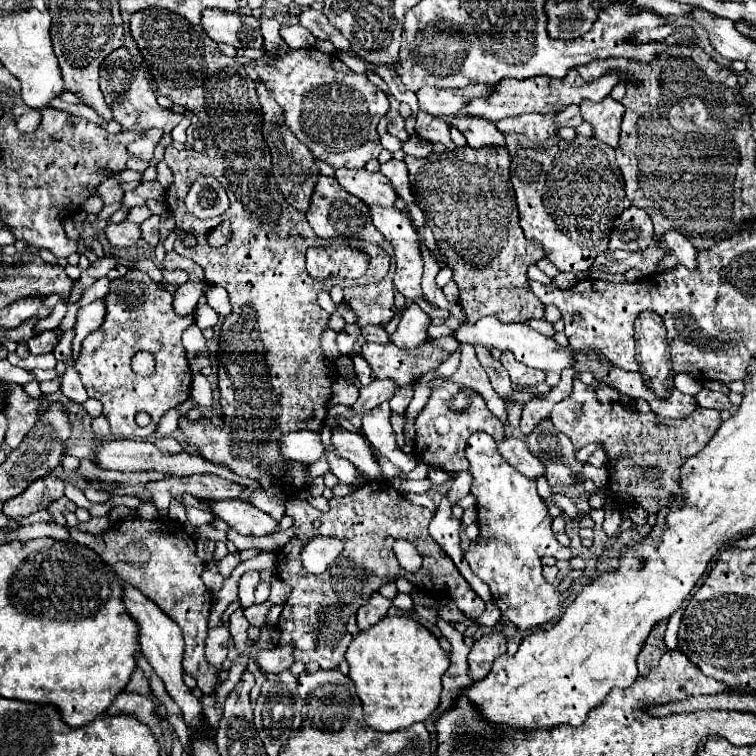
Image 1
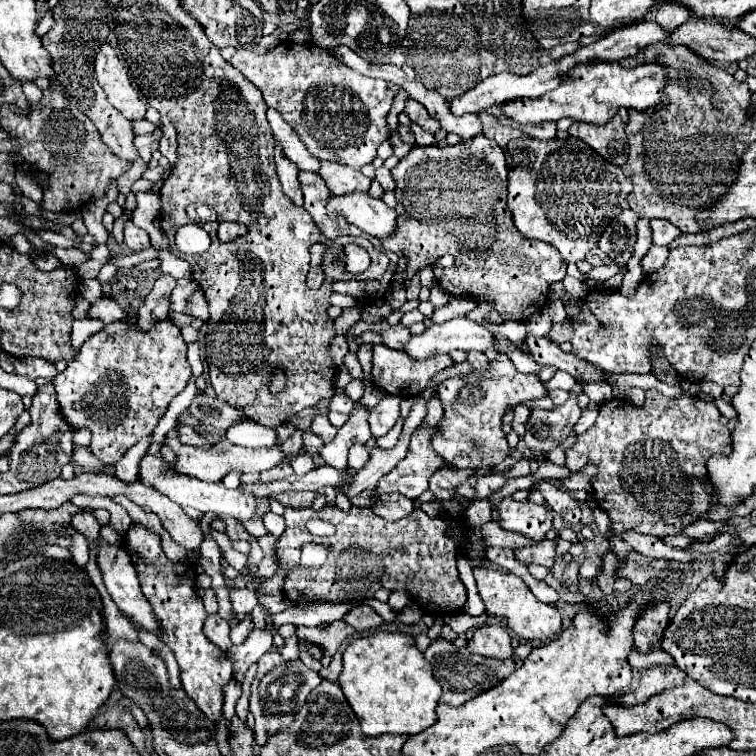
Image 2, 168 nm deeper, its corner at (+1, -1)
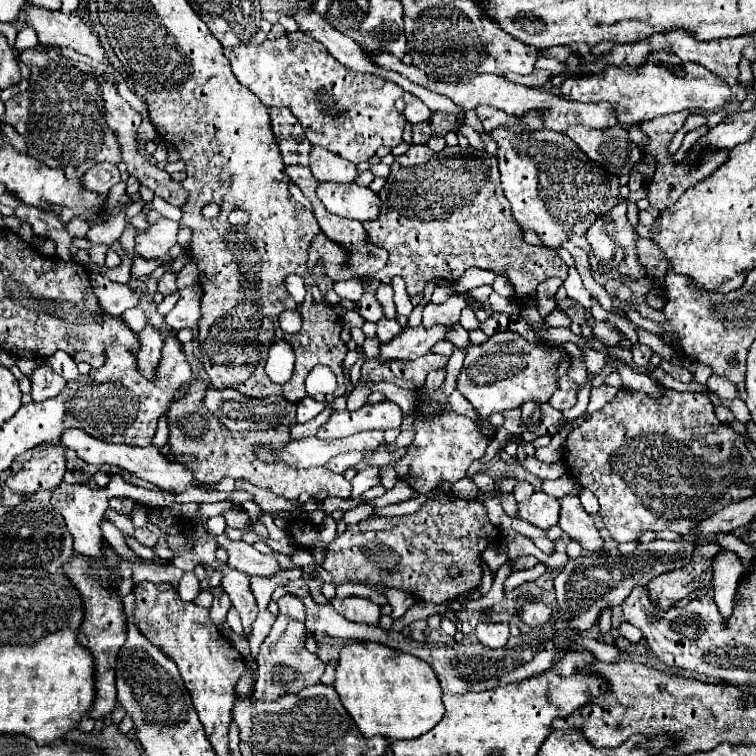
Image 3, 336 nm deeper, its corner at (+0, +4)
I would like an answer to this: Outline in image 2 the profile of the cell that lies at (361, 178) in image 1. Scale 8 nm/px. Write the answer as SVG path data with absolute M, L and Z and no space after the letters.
M320 163L318 175L324 179L326 187L334 195L368 191L370 187L370 179L366 179L358 169L352 169L340 163Z

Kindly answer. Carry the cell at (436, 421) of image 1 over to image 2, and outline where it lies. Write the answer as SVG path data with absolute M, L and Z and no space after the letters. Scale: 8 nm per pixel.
M500 353L488 363L488 369L450 377L438 389L438 397L444 403L444 419L432 439L432 447L452 467L488 467L502 463L510 453L506 435L502 433L504 413L530 399L546 397L538 375L518 373L508 355Z

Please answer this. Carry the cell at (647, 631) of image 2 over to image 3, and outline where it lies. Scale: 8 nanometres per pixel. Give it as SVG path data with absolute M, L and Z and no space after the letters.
M701 546L695 550L691 562L679 570L665 572L647 584L649 600L657 610L669 610L677 600L687 598L691 592L711 586L711 558L717 546Z

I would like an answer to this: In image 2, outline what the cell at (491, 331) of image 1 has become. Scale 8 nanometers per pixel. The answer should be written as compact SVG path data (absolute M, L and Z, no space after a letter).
M454 317L442 325L424 329L420 335L412 335L404 353L416 361L424 361L430 355L448 353L452 349L486 351L490 347L494 349L494 341L486 327L470 321L468 317Z

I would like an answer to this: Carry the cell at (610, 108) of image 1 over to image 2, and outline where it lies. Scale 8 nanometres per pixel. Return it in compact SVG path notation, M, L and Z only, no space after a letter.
M612 119L606 125L590 125L590 123L572 123L568 129L568 135L582 139L586 145L590 145L598 155L602 155L606 161L622 167L628 159L628 143L624 133L622 119Z

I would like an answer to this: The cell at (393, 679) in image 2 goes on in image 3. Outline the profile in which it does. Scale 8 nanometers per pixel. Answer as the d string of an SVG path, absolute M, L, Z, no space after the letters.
M353 640L341 648L335 684L343 706L353 716L363 736L385 736L389 740L409 740L429 732L445 714L441 686L433 668L413 656L377 642Z

